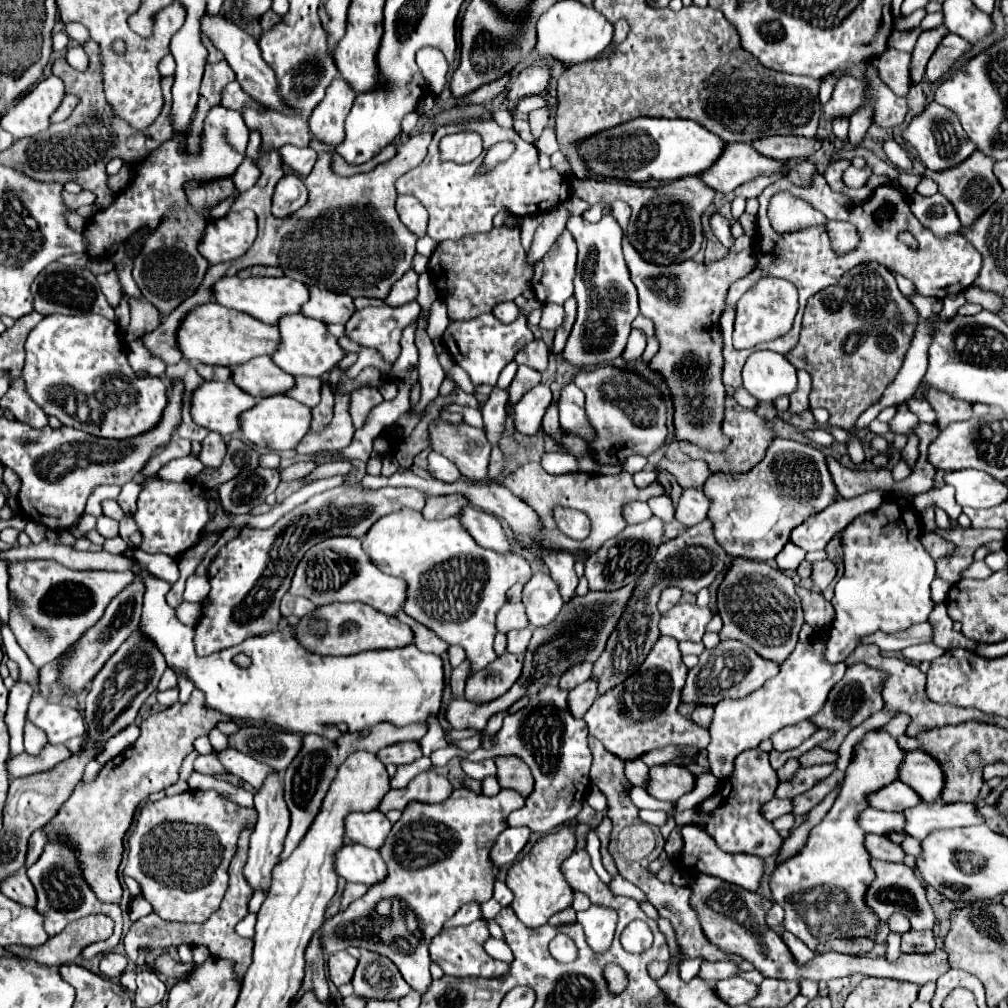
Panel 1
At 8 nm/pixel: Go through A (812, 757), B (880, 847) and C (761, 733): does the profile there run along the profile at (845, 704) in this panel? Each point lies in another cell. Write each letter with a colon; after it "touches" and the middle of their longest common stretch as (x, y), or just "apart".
A: touches (826, 749)
B: apart
C: touches (827, 694)

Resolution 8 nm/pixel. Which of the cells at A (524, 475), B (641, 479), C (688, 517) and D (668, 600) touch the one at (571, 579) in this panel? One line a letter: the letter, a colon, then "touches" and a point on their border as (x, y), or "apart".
A: touches (563, 550)
B: apart
C: apart
D: apart

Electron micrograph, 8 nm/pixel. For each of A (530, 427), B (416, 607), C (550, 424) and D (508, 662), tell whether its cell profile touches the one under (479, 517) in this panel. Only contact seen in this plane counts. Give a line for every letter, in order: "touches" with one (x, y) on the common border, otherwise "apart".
A: apart
B: touches (476, 541)
C: apart
D: apart

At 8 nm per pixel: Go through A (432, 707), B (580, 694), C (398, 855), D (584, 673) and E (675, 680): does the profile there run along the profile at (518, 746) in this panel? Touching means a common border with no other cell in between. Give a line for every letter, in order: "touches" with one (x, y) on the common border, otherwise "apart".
A: apart
B: touches (569, 708)
C: touches (512, 811)
D: touches (562, 687)
E: touches (586, 725)

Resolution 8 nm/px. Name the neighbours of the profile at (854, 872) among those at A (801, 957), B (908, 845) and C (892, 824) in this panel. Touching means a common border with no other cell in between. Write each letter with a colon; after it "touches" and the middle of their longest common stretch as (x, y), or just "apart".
A: touches (801, 941)
B: apart
C: touches (857, 822)

